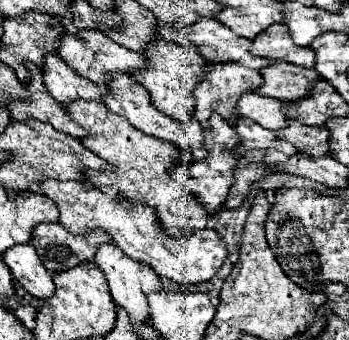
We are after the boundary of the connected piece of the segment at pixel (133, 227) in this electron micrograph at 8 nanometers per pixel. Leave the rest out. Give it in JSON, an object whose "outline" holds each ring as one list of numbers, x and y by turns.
{"outline":[[41,179,39,191,45,193,59,209,59,223,69,233,85,233,89,229,103,229,111,235,115,245,135,261,147,263,155,269,159,277,173,279,183,285,209,281,227,257,227,247,223,239,213,229,195,231,189,237,171,237,157,219,153,207,143,203,131,203,121,197,109,197,97,187,87,185,85,181,59,181,59,179]]}

